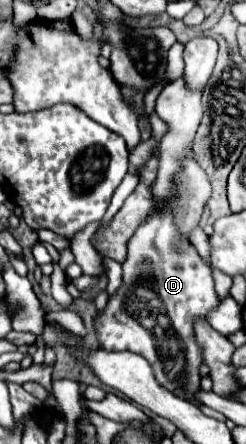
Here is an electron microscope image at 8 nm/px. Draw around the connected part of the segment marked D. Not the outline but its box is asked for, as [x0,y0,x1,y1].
[95,79,217,405]

